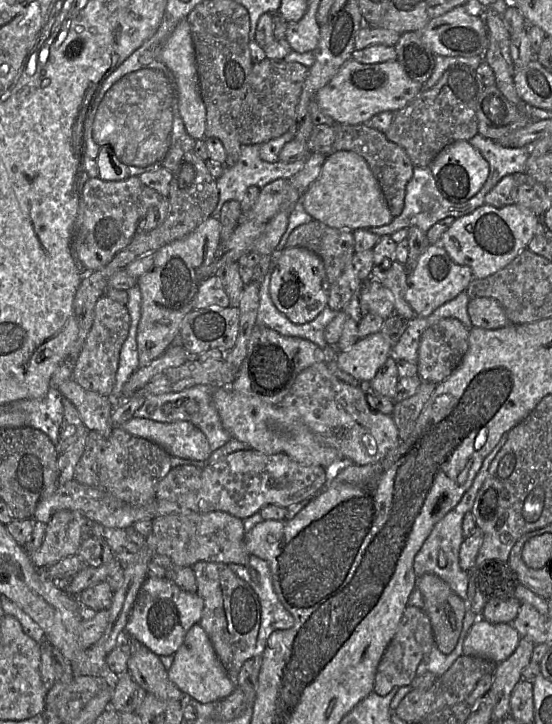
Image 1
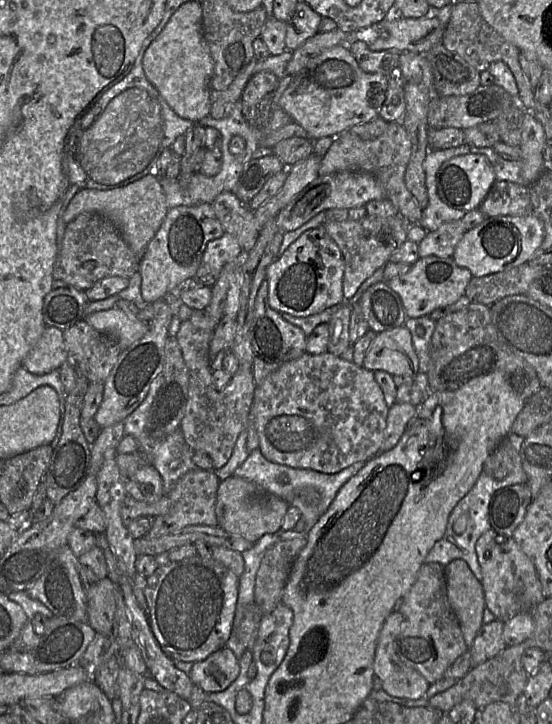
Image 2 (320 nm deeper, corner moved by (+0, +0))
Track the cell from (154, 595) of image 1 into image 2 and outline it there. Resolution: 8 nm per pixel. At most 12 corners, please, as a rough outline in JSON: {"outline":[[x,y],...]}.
{"outline":[[195,556],[158,567],[144,595],[174,661],[232,633],[239,577]]}

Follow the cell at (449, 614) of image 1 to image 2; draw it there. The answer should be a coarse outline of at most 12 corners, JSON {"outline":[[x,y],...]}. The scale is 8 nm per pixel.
{"outline":[[468,564],[444,566],[448,602],[470,648],[484,590]]}

